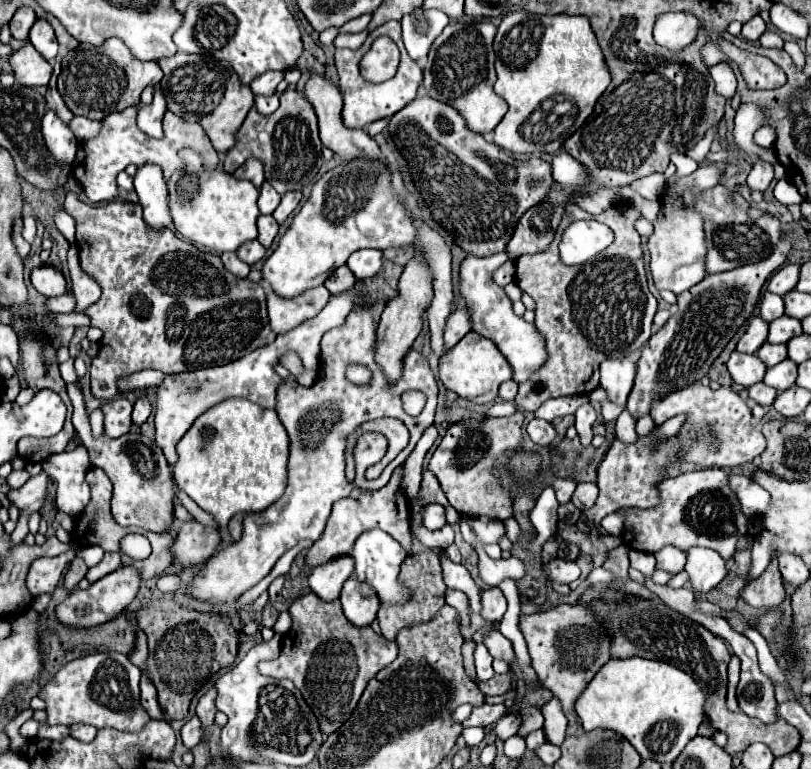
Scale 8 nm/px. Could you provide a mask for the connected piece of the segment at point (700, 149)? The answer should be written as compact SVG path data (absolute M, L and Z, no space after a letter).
M719 123L717 125L713 125L705 135L703 135L703 139L689 151L689 157L693 157L697 163L701 163L701 161L705 161L705 155L709 153L709 147L711 147L711 143L713 143L713 139L717 137L717 131L719 131Z

